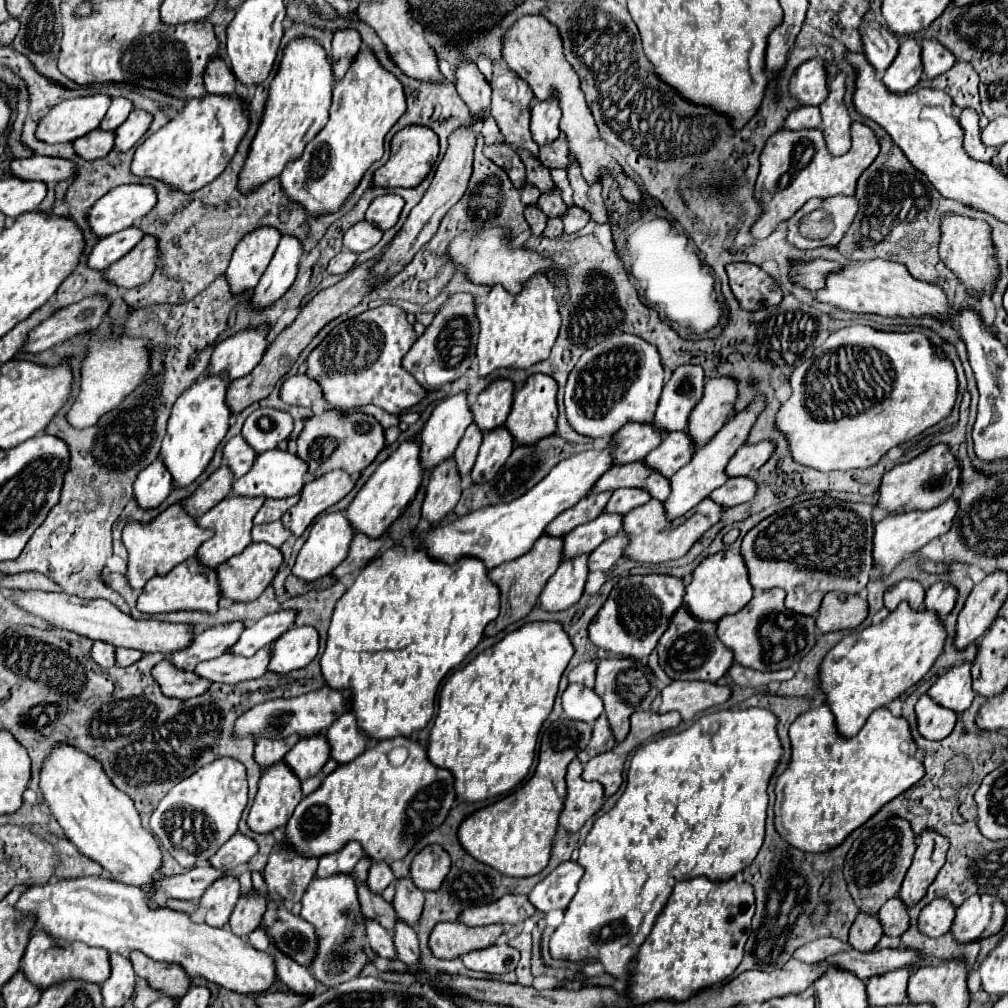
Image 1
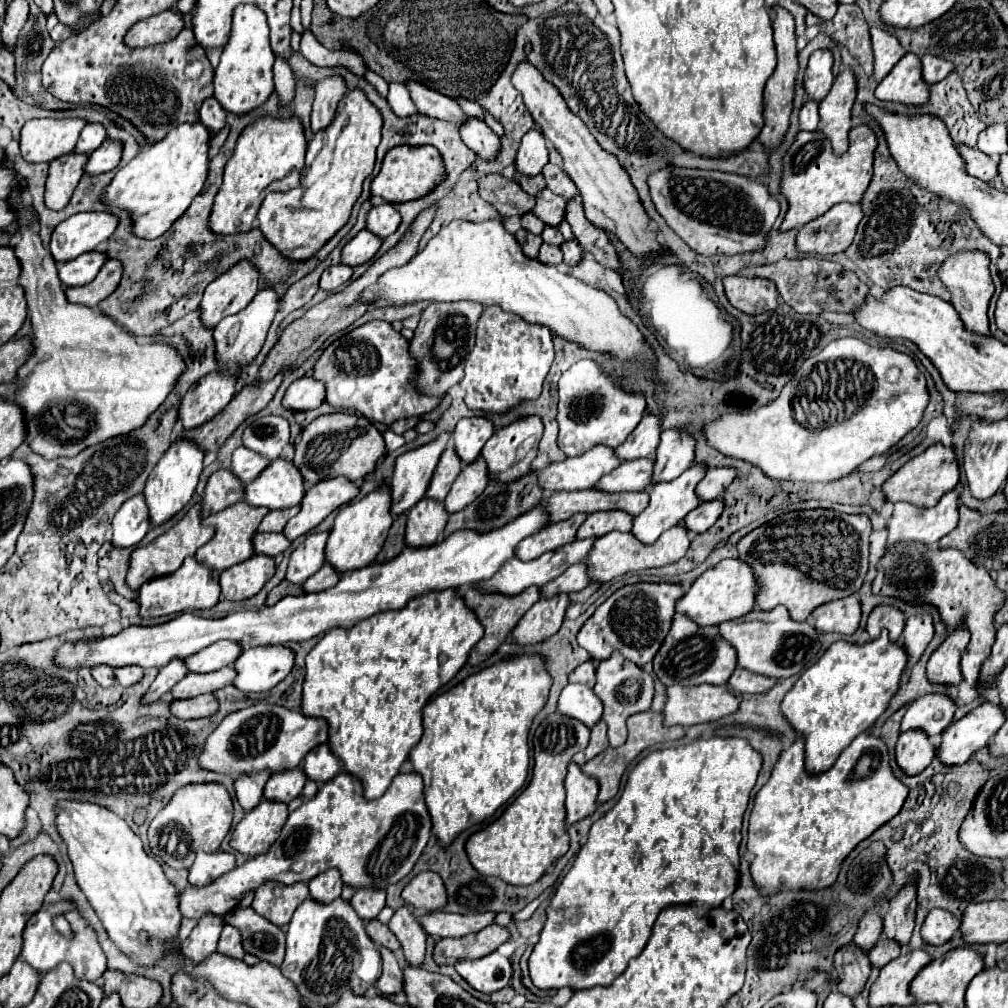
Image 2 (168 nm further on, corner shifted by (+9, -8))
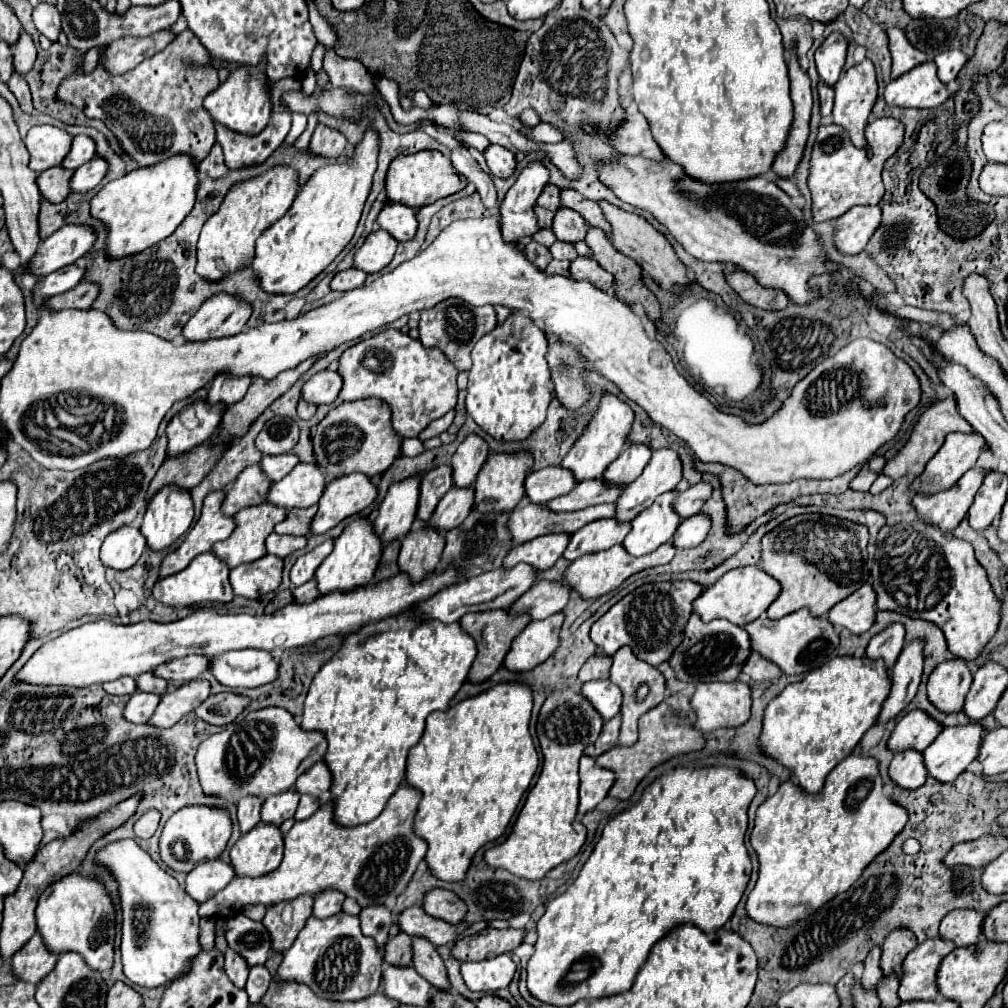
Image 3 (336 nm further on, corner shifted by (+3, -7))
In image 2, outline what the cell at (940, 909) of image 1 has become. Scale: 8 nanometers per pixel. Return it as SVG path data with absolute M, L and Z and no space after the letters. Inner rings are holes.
M933 909L925 917L925 923L921 927L921 935L929 945L943 945L955 935L959 925L961 925L959 917L951 915L949 911L943 911L943 909Z

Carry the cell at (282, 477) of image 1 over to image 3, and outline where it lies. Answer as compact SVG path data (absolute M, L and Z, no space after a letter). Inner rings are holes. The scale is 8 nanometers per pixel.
M299 462L287 476L273 482L267 494L269 504L283 508L307 508L319 502L327 484L327 476L317 464Z

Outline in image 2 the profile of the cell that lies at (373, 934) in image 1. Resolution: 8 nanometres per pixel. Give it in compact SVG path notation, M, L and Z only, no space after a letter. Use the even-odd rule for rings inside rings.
M381 947L381 959L383 959L383 973L377 979L377 989L381 995L397 995L403 991L403 963L397 963L397 955L389 949Z

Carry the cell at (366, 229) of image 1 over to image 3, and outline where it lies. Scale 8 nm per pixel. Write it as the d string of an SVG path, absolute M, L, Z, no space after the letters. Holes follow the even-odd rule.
M375 230L365 238L363 246L355 252L353 258L355 268L367 274L383 270L393 260L395 248L397 248L397 240L391 234L387 234L385 230Z

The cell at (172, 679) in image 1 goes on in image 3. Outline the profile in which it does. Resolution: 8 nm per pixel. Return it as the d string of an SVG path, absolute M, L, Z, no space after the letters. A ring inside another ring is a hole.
M235 692L211 694L201 706L197 706L195 714L197 714L197 718L201 718L209 724L225 726L225 724L233 722L247 704L249 704L249 698L235 694Z

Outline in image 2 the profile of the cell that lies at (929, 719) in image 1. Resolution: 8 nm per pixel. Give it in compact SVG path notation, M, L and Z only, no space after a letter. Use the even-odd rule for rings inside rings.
M905 731L899 735L895 747L895 759L901 771L907 775L919 775L933 761L933 741L923 731Z

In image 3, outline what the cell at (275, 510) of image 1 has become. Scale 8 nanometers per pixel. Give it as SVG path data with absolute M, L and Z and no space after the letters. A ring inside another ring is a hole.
M317 506L311 508L293 508L287 512L287 518L275 526L277 534L297 534L307 536L309 534L309 522L313 514L317 512Z

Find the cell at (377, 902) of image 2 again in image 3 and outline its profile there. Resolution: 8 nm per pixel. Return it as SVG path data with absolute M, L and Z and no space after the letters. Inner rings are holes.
M365 906L359 918L361 918L363 934L369 934L371 938L375 938L377 946L383 948L389 936L389 926L393 922L391 910L387 906Z

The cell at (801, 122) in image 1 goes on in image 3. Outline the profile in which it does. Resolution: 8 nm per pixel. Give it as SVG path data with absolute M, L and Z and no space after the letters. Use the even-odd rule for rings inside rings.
M819 82L819 108L821 108L821 124L831 124L831 108L833 108L833 88Z

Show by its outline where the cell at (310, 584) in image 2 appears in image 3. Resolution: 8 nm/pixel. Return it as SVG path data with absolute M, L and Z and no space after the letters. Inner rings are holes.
M309 580L309 582L305 582L303 586L293 588L293 596L295 596L297 602L311 602L313 598L319 596L319 592L317 592L317 582L315 582L315 580Z

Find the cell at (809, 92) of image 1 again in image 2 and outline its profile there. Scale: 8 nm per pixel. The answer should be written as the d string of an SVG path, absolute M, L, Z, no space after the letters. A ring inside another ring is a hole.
M815 51L809 59L809 67L805 73L805 91L809 99L821 101L827 97L831 83L833 83L833 53L831 51Z

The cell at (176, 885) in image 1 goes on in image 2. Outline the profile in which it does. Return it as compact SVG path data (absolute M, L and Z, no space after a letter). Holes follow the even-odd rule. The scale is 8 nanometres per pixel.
M339 773L331 781L319 787L317 795L313 799L307 799L297 811L293 811L275 841L271 845L267 855L259 855L253 859L247 859L241 867L235 867L233 871L225 873L217 881L213 881L207 887L187 887L181 893L181 913L183 917L203 917L207 913L215 915L225 915L227 911L235 909L239 901L243 899L245 893L255 891L267 881L283 883L283 885L293 885L293 883L309 883L313 877L327 869L339 869L343 885L349 885L353 889L387 889L389 885L399 883L403 877L407 877L417 863L421 851L425 849L427 841L431 837L431 817L427 815L427 805L423 801L423 779L417 773L407 773L407 775L397 775L389 789L385 791L383 797L375 801L367 801L363 797L363 789L359 785L359 779Z

